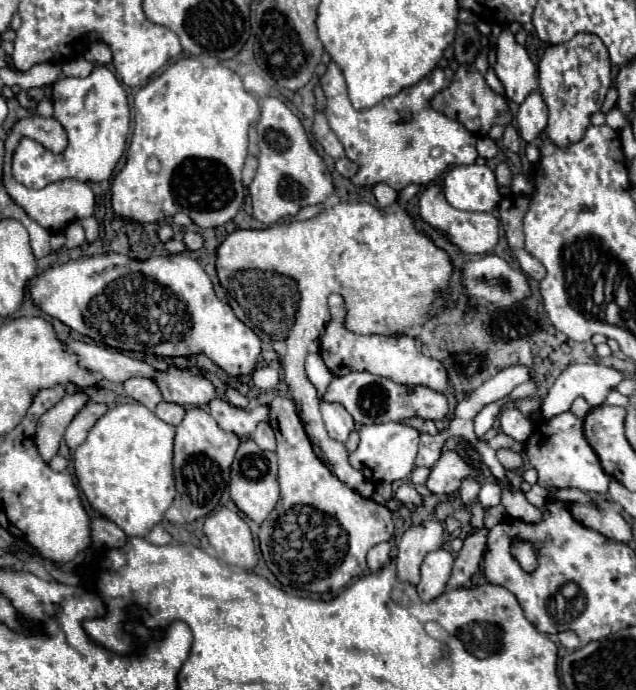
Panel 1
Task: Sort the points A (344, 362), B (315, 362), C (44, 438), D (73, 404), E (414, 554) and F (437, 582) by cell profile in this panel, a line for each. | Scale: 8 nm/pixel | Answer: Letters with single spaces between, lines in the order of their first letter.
A
B
C D
E
F

